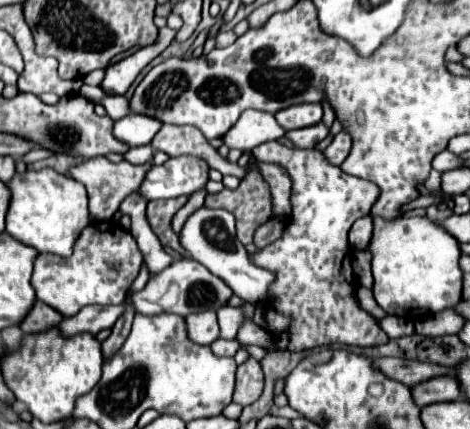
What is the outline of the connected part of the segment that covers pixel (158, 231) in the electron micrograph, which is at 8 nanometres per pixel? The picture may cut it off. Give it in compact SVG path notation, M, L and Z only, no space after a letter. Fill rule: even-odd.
M175 197L175 199L163 199L163 201L151 201L147 203L147 221L153 229L153 233L159 237L163 247L171 247L179 253L183 253L179 245L179 235L171 229L171 217L185 205L189 197Z

